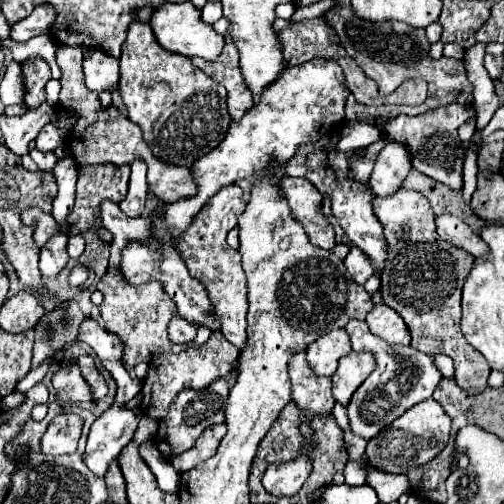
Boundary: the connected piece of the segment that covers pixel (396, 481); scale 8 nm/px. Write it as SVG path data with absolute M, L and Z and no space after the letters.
M364 457L364 471L366 471L366 483L376 489L380 501L384 501L384 503L396 501L404 491L410 492L410 484L404 475L374 471L374 467L368 463L366 457Z

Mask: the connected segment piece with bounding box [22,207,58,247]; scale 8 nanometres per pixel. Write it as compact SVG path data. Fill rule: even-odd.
M30 207L22 213L22 221L30 227L34 227L34 241L38 243L38 247L42 247L56 231L58 225L54 221L54 217L50 213L40 211L38 207Z

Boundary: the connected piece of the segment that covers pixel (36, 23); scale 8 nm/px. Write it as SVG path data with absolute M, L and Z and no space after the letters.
M40 3L26 19L18 21L10 29L10 39L14 41L28 41L32 37L50 33L56 21L56 9L50 3Z

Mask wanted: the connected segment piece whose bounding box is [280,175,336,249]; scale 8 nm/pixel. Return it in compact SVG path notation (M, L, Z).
M288 175L280 179L280 191L288 201L294 219L304 227L310 243L322 249L332 249L336 243L336 233L320 211L322 193L310 181Z

